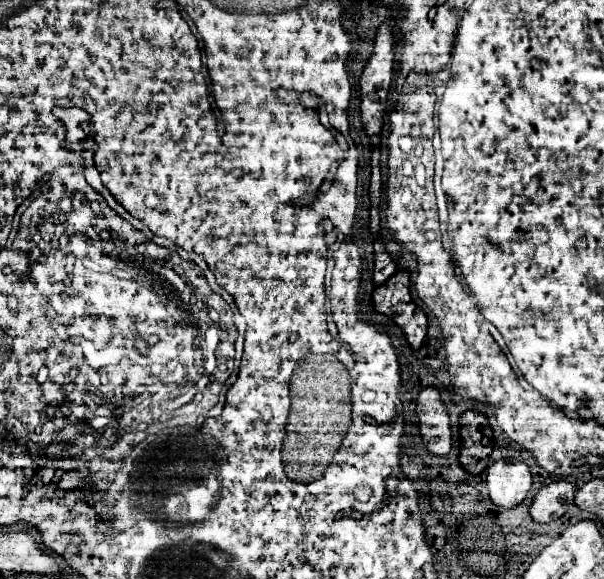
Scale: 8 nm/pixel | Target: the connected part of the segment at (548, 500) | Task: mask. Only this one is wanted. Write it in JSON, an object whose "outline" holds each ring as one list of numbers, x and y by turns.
{"outline":[[555,481,545,485,533,499,531,505,531,517,537,523,549,523,553,519,559,519,575,499,577,487,569,481]]}

